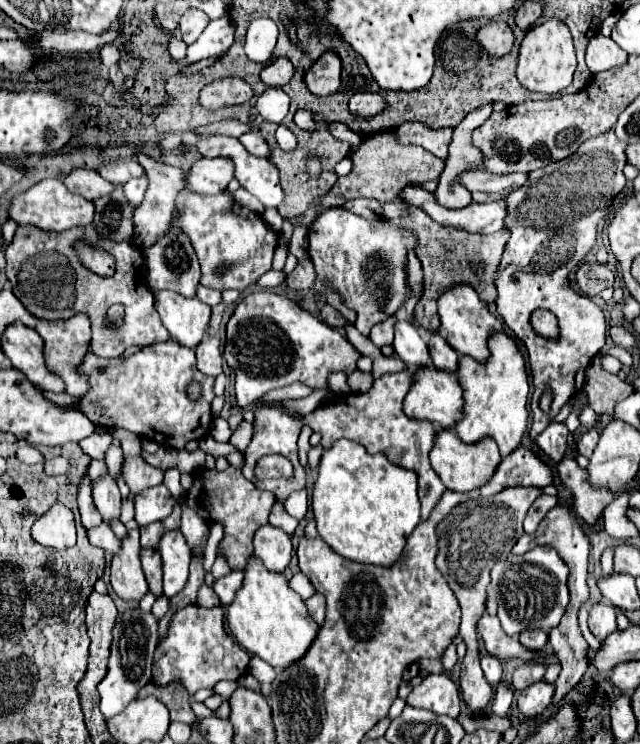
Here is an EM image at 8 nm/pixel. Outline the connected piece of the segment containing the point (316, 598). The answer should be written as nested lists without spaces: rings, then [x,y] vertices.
[[[320,593],[312,595],[310,599],[304,601],[306,607],[308,607],[308,613],[310,617],[314,617],[314,621],[318,623],[318,627],[324,625],[324,613],[326,613],[326,603],[324,603],[324,597]]]

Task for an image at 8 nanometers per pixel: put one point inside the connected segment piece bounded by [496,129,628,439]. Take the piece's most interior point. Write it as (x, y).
(554, 221)

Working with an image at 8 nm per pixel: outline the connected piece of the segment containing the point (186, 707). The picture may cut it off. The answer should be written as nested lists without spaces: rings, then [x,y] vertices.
[[[174,681],[170,685],[154,685],[154,683],[148,683],[138,693],[138,697],[146,697],[146,695],[158,697],[168,707],[172,721],[194,723],[194,711],[190,707],[192,695],[186,693],[186,689],[184,689],[184,685],[180,681]]]

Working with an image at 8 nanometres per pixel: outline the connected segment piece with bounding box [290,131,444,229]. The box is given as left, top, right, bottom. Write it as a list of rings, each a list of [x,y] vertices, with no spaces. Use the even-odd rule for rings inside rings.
[[[392,131],[366,137],[362,141],[360,151],[356,151],[352,155],[352,161],[354,161],[352,173],[346,175],[346,177],[338,177],[332,191],[328,195],[320,197],[320,201],[314,201],[314,205],[310,205],[310,209],[304,215],[290,219],[292,227],[306,227],[308,229],[312,225],[312,221],[318,217],[318,209],[316,209],[318,205],[322,205],[324,211],[332,209],[332,207],[342,207],[348,201],[346,199],[348,191],[350,191],[350,199],[368,197],[368,199],[376,199],[380,203],[396,201],[404,187],[418,185],[418,183],[424,183],[424,181],[434,181],[444,171],[444,159],[434,157],[432,153],[428,153],[426,149],[417,145],[400,145]]]

